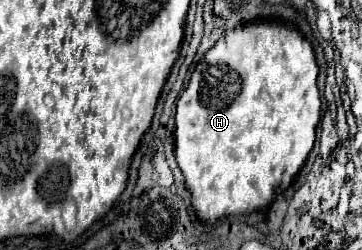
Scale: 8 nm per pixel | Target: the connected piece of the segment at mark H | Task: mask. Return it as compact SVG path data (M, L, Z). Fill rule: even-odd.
M251 23L251 25L237 27L235 31L227 33L221 43L217 41L215 47L211 51L207 51L207 55L199 61L199 65L195 67L195 71L191 75L187 89L183 91L183 95L177 101L175 157L177 157L177 163L183 171L185 187L191 191L191 203L193 203L193 209L195 209L201 223L213 225L215 221L219 221L225 215L249 215L253 211L265 209L275 199L275 195L279 195L291 187L295 175L299 173L299 169L307 161L307 155L315 143L315 129L317 129L317 123L321 117L321 99L319 99L319 89L317 89L317 75L319 75L319 67L315 63L313 47L301 37L301 33L297 29L287 27L287 25L275 25L275 23Z

